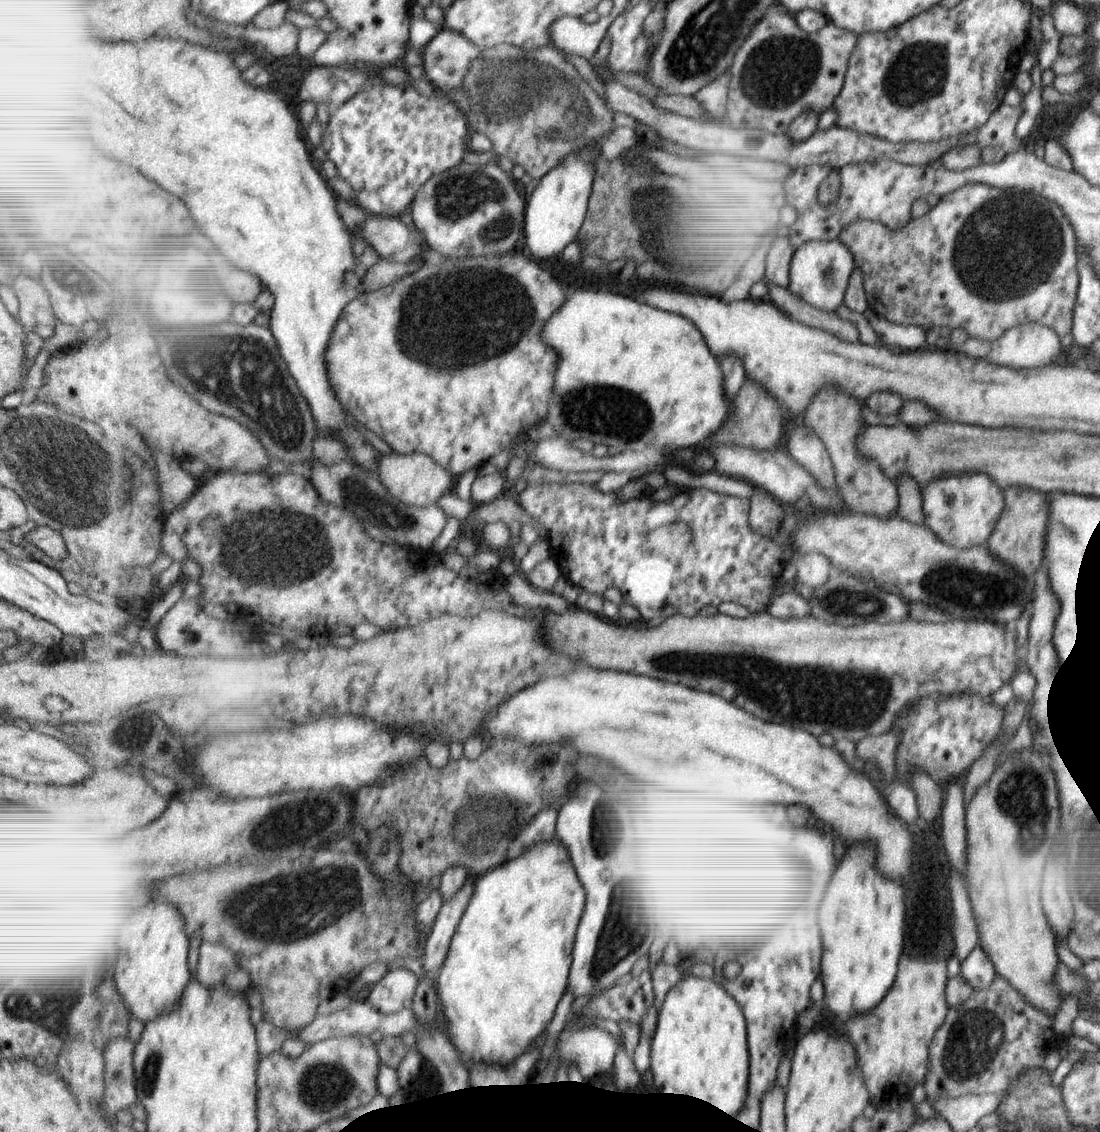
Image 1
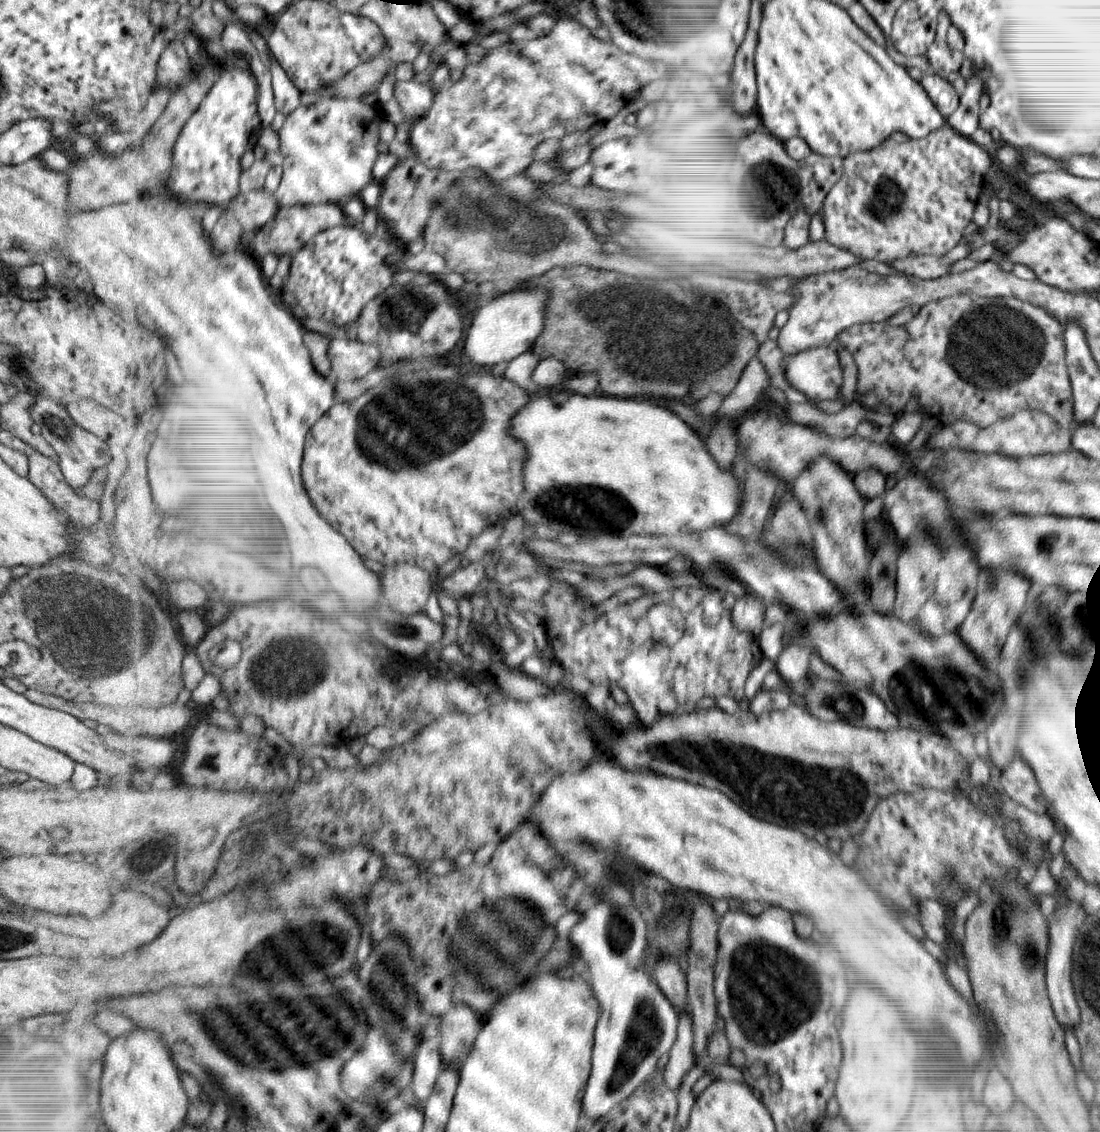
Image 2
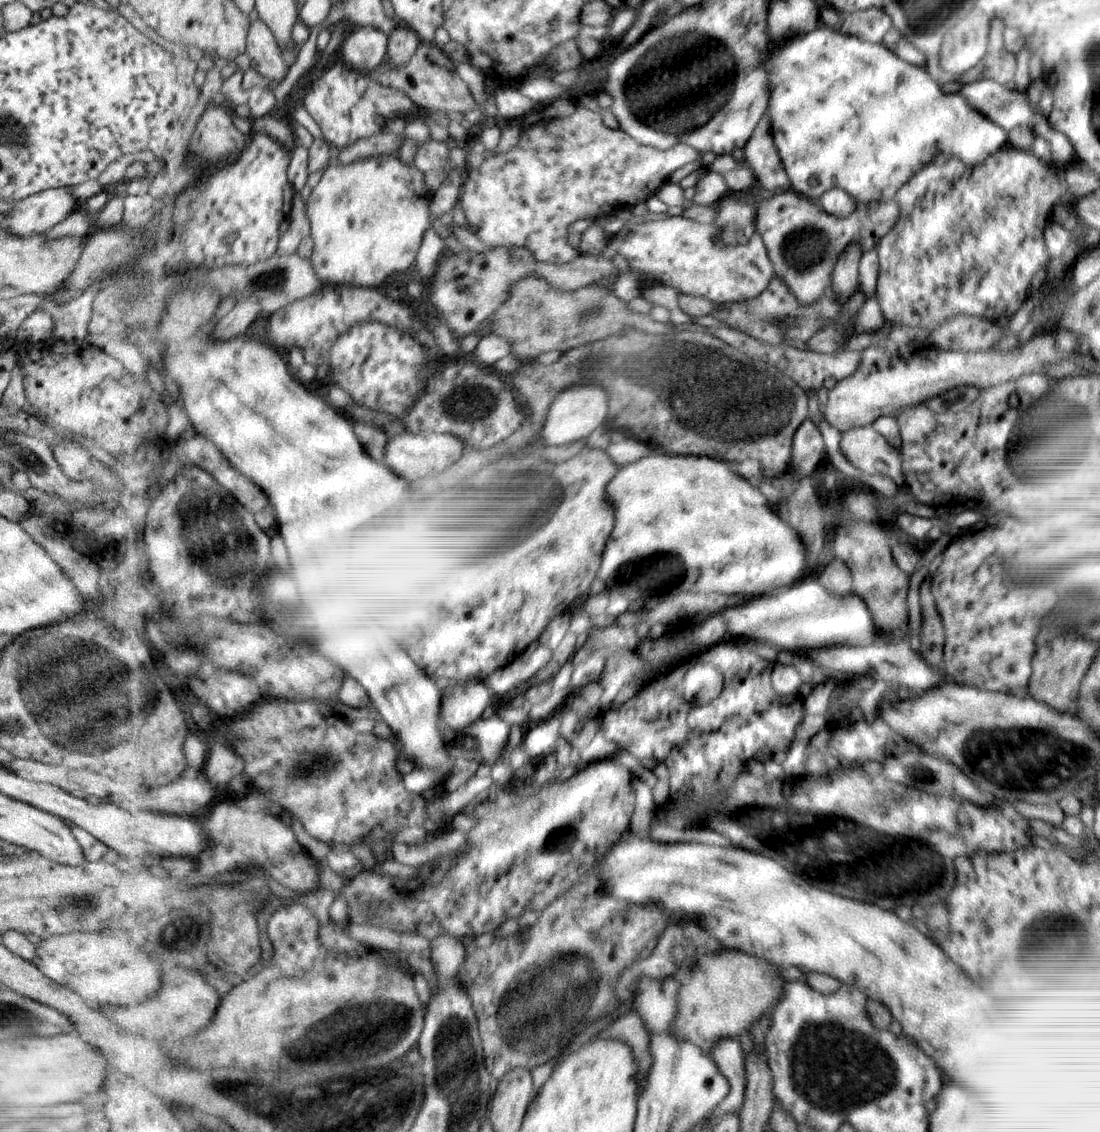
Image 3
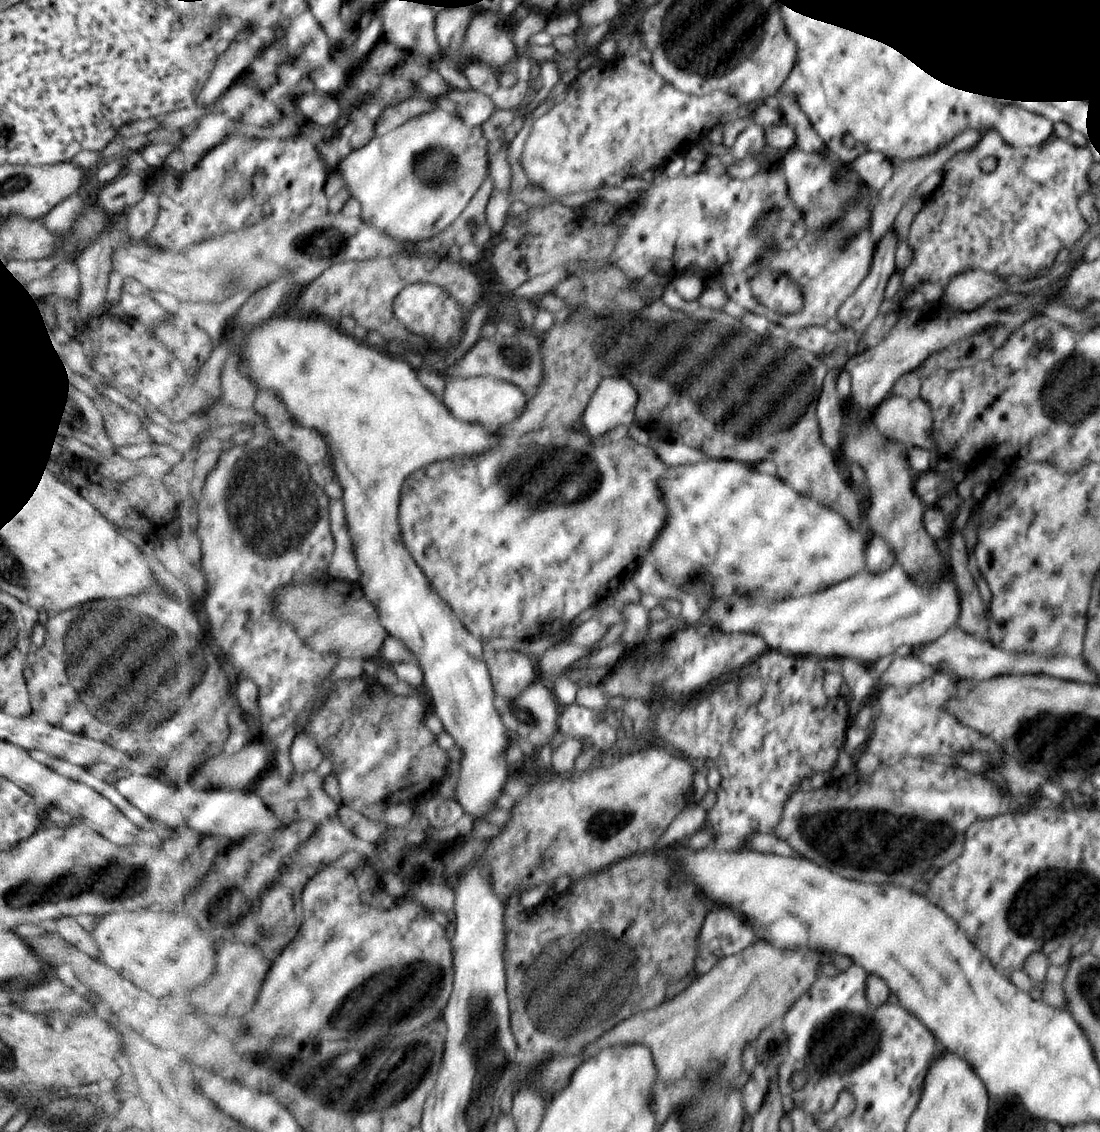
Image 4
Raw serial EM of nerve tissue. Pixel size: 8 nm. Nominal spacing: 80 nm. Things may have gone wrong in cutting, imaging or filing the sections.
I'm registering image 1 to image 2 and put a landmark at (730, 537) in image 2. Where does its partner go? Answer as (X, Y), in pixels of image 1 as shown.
(747, 445)

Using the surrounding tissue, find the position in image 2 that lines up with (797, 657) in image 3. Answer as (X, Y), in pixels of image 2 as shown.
(756, 595)

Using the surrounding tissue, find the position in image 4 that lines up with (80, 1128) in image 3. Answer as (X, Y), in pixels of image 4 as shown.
(125, 1111)

